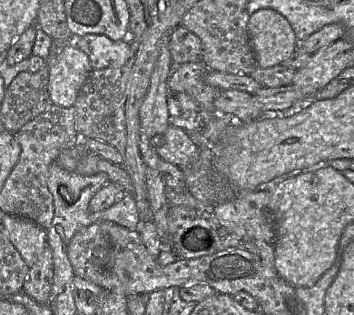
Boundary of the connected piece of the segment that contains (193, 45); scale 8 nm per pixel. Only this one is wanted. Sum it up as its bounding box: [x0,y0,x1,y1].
[168,25,202,63]

